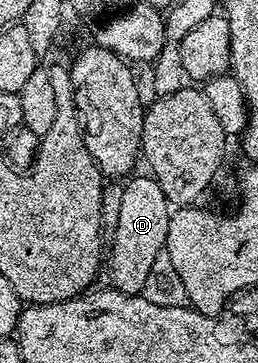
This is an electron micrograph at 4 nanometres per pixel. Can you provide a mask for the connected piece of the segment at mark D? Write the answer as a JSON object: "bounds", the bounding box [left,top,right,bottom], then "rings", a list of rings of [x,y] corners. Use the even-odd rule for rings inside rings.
{"bounds":[108,174,172,296],"rings":[[[134,174],[125,181],[122,197],[118,200],[118,217],[114,220],[114,241],[108,244],[108,268],[113,291],[137,296],[144,290],[144,282],[159,251],[165,249],[168,222],[172,205],[164,198],[164,190],[153,176]]]}

